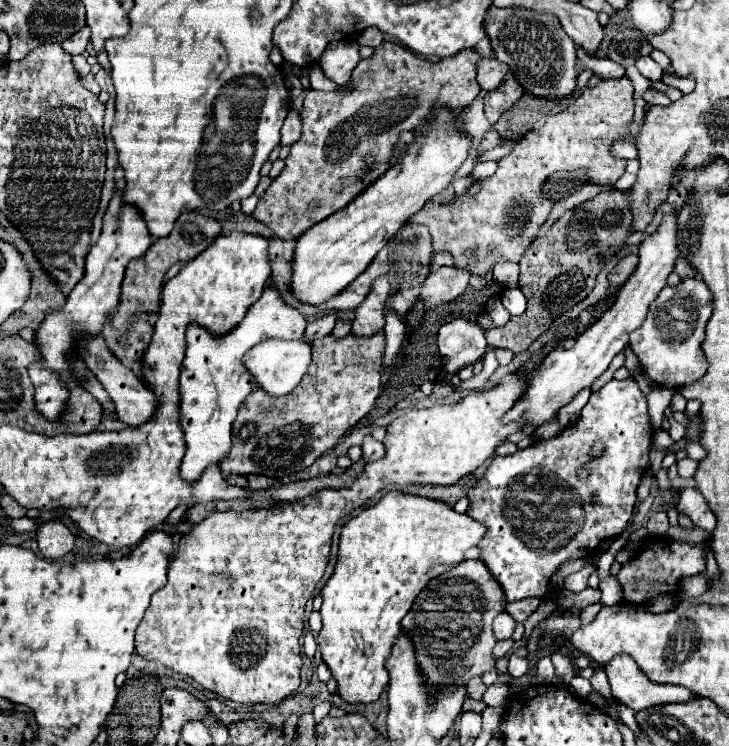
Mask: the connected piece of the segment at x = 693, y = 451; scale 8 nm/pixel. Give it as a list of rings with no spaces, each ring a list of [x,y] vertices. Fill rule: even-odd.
[[[687,440],[685,452],[687,452],[687,456],[693,458],[693,460],[701,460],[701,458],[705,456],[705,450],[703,450],[703,446],[701,446],[697,440]]]

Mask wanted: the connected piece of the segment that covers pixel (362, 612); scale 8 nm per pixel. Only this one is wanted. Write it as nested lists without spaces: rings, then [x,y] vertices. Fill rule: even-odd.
[[[397,490],[387,492],[379,498],[375,506],[361,510],[355,518],[343,524],[335,570],[327,584],[321,588],[323,606],[319,612],[323,618],[323,628],[317,636],[321,658],[329,666],[331,674],[337,678],[337,692],[343,700],[351,704],[361,704],[375,702],[379,698],[389,682],[385,662],[391,656],[393,640],[401,634],[401,618],[409,612],[417,594],[429,584],[429,580],[457,566],[463,560],[463,554],[469,548],[477,546],[485,532],[487,526],[471,520],[467,512],[459,514],[447,502],[423,498],[417,494],[403,494]]]

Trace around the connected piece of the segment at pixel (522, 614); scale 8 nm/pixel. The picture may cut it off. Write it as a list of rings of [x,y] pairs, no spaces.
[[[527,598],[527,600],[519,600],[519,602],[509,602],[505,606],[505,610],[517,620],[517,622],[523,622],[529,618],[531,612],[535,612],[539,608],[541,600],[539,598]]]

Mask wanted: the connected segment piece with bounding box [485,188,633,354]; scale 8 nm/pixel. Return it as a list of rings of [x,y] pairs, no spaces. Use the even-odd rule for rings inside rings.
[[[603,190],[595,198],[567,210],[547,234],[539,236],[527,252],[523,252],[519,266],[519,288],[527,298],[527,310],[495,330],[487,330],[485,338],[491,348],[509,348],[515,354],[529,348],[529,344],[541,336],[549,324],[565,310],[581,302],[595,286],[599,270],[615,258],[615,254],[627,248],[625,240],[633,234],[633,212],[631,212],[629,190]]]

